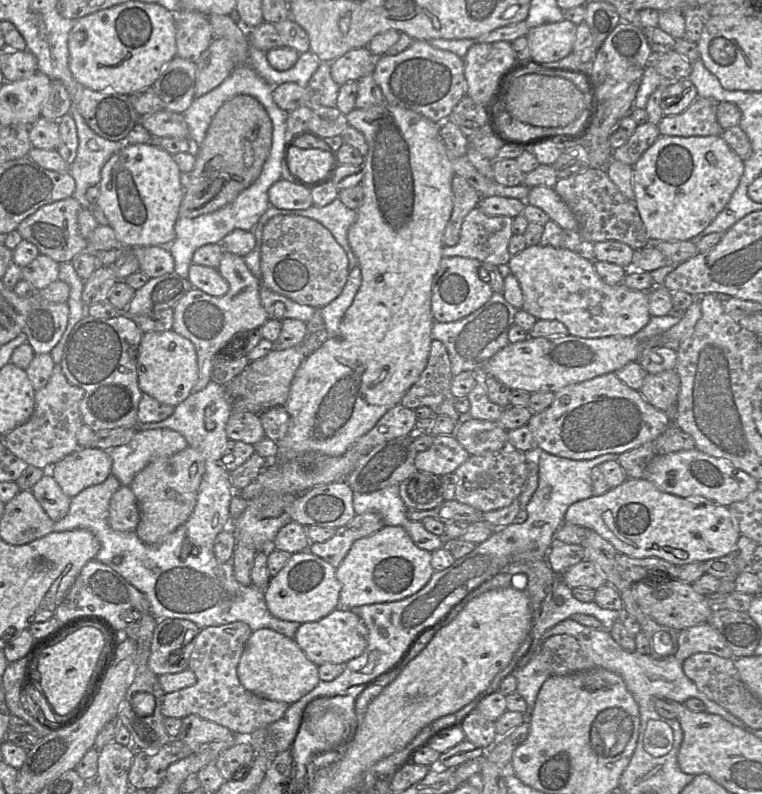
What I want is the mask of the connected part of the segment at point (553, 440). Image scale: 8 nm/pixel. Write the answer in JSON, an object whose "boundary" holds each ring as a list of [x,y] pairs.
{"boundary":[[[615,373],[568,385],[555,394],[553,403],[543,412],[535,413],[527,423],[539,449],[572,460],[591,460],[604,454],[620,455],[655,440],[672,421],[668,415],[649,404],[639,391],[628,387]]]}

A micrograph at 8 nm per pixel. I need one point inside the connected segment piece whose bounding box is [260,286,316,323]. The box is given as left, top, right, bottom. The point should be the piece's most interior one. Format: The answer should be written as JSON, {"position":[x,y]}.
{"position":[277,306]}

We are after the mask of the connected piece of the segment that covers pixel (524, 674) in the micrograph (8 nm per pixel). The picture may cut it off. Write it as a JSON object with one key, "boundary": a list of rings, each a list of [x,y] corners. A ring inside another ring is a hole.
{"boundary":[[[540,644],[530,661],[522,668],[517,667],[511,674],[517,680],[516,692],[526,701],[527,710],[525,712],[525,720],[527,721],[529,715],[532,713],[540,688],[551,676],[549,664],[541,654]]]}

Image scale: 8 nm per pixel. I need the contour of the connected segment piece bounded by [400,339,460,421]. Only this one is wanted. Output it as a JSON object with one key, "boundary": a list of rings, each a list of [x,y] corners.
{"boundary":[[[433,339],[427,365],[419,379],[403,396],[400,405],[412,410],[427,406],[436,415],[447,415],[458,421],[460,414],[454,407],[452,378],[448,350],[441,341]]]}

